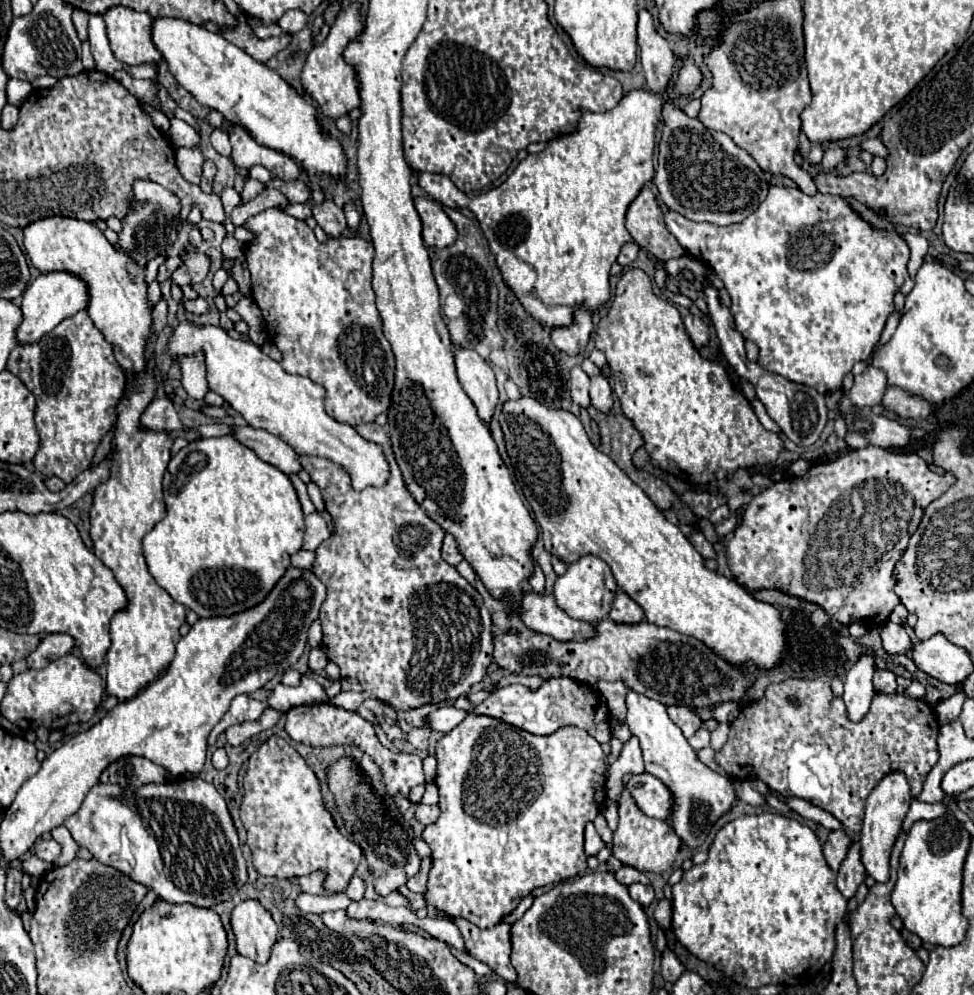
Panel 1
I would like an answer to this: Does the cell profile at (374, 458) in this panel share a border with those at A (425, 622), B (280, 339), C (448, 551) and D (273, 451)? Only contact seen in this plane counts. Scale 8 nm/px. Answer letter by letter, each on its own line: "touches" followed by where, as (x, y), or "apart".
A: touches (347, 470)
B: touches (324, 394)
C: apart
D: touches (274, 436)

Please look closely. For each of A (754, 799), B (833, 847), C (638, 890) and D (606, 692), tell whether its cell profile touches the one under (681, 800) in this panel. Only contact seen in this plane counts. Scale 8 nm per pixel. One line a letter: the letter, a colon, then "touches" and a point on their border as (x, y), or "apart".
A: touches (734, 789)
B: apart
C: apart
D: touches (625, 705)

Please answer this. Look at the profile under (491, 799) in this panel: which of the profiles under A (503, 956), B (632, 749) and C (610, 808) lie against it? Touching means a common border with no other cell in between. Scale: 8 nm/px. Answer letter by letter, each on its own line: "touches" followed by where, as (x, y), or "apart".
A: touches (478, 926)
B: touches (604, 789)
C: touches (602, 805)

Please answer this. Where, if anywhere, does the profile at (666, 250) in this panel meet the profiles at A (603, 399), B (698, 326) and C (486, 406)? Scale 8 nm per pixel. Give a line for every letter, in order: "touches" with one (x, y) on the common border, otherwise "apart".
A: apart
B: apart
C: apart

